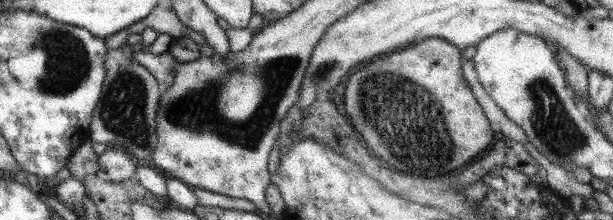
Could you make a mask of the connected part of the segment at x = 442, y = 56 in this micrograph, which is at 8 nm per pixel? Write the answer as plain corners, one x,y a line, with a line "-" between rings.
440,38
424,39
357,70
345,86
343,110
377,158
411,176
445,176
478,158
493,138
461,74
459,50

